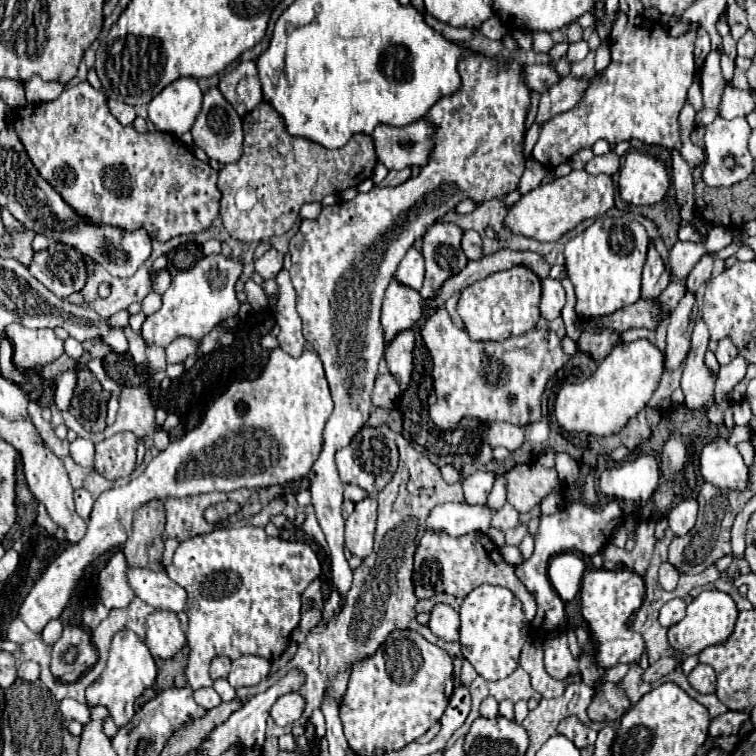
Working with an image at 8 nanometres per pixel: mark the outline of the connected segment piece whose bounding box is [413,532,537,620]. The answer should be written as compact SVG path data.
M481 532L465 534L459 538L451 538L447 534L425 534L417 546L415 564L413 564L413 586L415 596L419 600L433 598L435 594L447 592L455 598L465 598L475 586L481 584L497 584L509 588L519 602L523 604L523 614L527 620L533 620L537 606L523 582L515 576L515 566L507 564L499 554L499 548Z

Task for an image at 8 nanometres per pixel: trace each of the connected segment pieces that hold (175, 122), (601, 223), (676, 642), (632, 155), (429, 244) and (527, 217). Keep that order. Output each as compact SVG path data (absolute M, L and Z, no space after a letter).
M179 78L163 88L149 102L149 120L159 132L181 136L191 130L199 110L203 92L195 78Z
M599 218L585 232L565 244L565 270L575 286L577 316L605 316L635 304L641 290L641 270L649 248L649 236L639 222L623 218Z
M719 590L701 592L687 606L687 616L679 624L669 628L669 644L683 656L693 656L693 654L699 654L701 650L705 650L707 646L723 644L723 642L727 642L727 638L731 636L731 632L735 628L737 614L739 614L739 610L729 594L719 592Z
M629 150L619 170L619 194L629 204L661 202L669 188L667 164L649 152Z
M437 220L427 228L423 236L423 258L425 258L425 280L419 294L423 300L435 296L439 286L461 272L469 262L461 250L463 230L453 222Z
M573 170L565 178L557 178L521 196L521 200L511 206L505 226L513 234L523 234L539 242L553 242L559 240L569 230L573 230L583 220L597 218L611 210L613 206L615 206L615 186L611 176L607 174L591 176L585 170Z

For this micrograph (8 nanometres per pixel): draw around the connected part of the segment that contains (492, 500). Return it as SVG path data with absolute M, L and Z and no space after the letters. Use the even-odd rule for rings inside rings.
M499 478L487 498L487 506L489 510L499 510L505 504L505 482Z

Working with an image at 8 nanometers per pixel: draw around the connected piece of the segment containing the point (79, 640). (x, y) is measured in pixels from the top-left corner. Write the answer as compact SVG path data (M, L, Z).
M65 626L63 636L53 644L51 672L61 682L77 682L97 662L97 648L91 642L91 634L81 626Z

